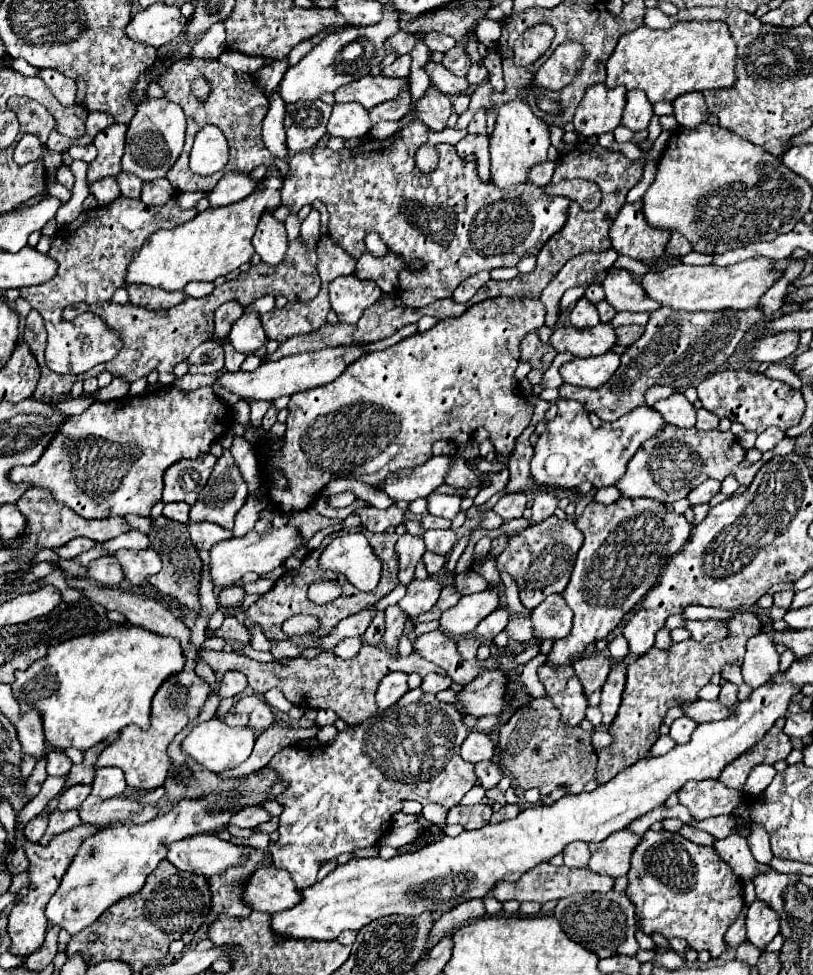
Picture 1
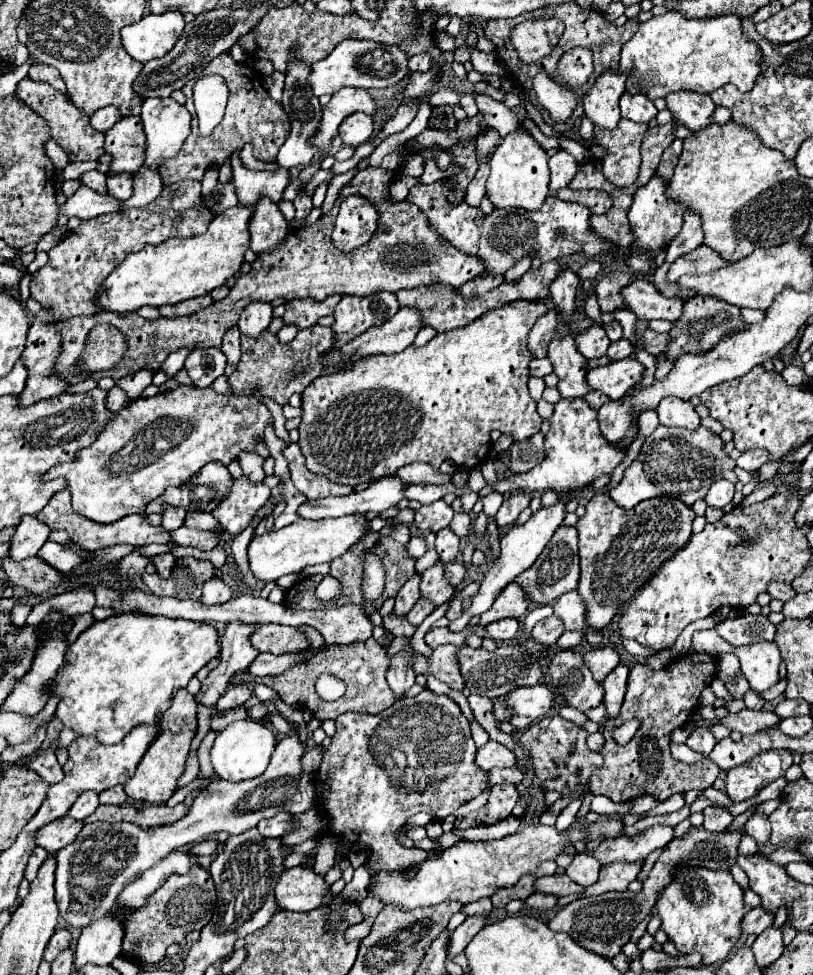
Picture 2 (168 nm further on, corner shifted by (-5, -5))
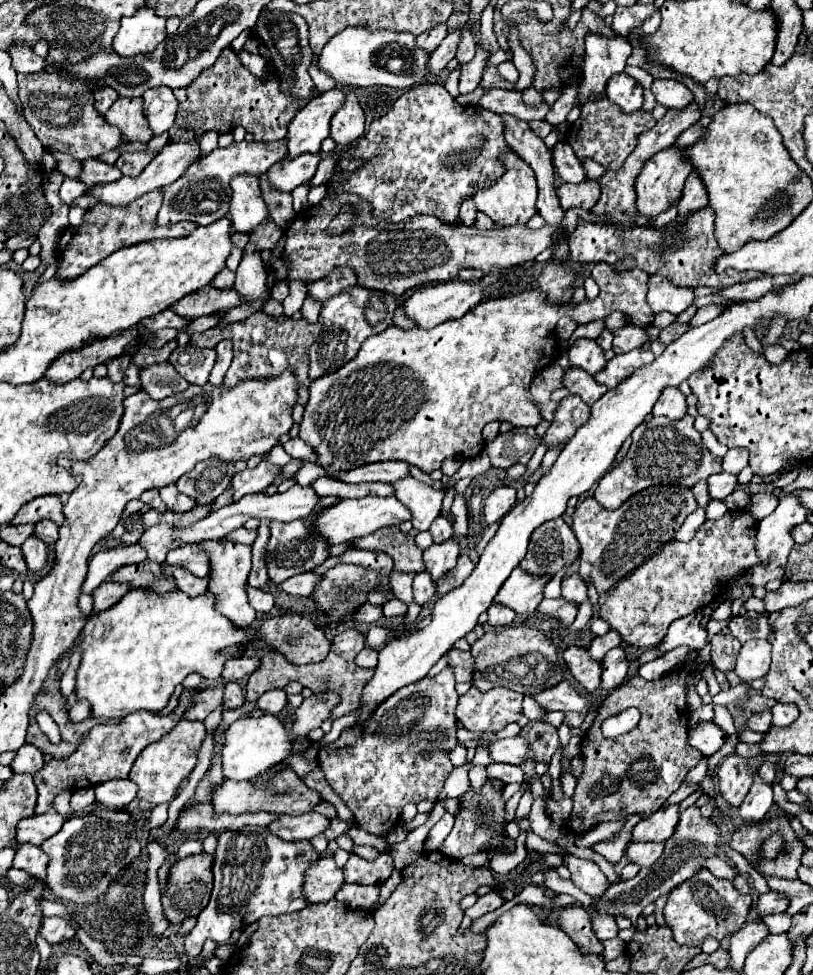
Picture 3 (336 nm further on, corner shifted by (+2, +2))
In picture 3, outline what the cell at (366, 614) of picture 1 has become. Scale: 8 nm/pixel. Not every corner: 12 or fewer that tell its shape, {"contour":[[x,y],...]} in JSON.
{"contour":[[260,657],[228,659],[222,677],[240,681],[260,667]]}

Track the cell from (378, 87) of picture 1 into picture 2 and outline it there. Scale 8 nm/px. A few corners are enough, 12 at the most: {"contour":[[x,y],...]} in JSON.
{"contour":[[339,90],[323,108],[311,146],[325,152],[353,112],[373,114],[367,90]]}

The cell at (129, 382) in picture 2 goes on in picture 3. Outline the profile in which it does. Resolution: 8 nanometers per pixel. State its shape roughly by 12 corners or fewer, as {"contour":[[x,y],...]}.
{"contour":[[170,341],[160,349],[141,346],[132,357],[140,369],[152,363],[168,361],[178,341]]}

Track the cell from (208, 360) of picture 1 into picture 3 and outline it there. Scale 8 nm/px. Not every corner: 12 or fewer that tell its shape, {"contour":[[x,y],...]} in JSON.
{"contour":[[190,349],[190,361],[180,365],[176,351],[168,359],[176,371],[204,385],[214,367],[214,349]]}

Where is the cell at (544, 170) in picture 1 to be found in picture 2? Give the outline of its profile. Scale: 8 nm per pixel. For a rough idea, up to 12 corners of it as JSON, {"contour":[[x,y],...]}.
{"contour":[[565,150],[549,158],[551,190],[565,188],[577,162]]}

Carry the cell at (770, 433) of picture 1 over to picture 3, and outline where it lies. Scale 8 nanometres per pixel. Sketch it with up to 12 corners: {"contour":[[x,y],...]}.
{"contour":[[734,447],[724,455],[722,469],[740,473],[748,467],[748,451]]}

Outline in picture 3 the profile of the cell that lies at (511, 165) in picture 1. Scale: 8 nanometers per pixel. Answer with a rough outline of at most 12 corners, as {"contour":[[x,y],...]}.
{"contour":[[514,151],[472,197],[498,225],[536,213],[536,175]]}

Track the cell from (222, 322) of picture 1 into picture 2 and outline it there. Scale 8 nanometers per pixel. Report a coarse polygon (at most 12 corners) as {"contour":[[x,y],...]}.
{"contour":[[239,328],[227,330],[221,352],[227,356],[225,376],[235,372],[241,358]]}

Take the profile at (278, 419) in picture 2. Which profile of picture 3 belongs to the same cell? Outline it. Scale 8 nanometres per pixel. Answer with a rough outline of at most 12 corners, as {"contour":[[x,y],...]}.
{"contour":[[288,439],[284,451],[294,459],[316,461],[314,449],[302,439]]}

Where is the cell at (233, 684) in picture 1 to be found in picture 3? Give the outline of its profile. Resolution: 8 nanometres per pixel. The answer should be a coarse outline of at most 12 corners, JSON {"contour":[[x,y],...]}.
{"contour":[[238,683],[224,685],[226,709],[236,709],[244,703],[244,691]]}

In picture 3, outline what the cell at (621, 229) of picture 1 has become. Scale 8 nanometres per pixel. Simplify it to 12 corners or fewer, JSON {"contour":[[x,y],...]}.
{"contour":[[668,147],[636,177],[636,207],[646,219],[680,199],[692,167]]}

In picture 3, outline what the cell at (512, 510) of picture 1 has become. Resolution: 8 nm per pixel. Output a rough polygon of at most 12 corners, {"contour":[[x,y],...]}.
{"contour":[[498,487],[484,503],[486,523],[500,521],[516,503],[514,487]]}

